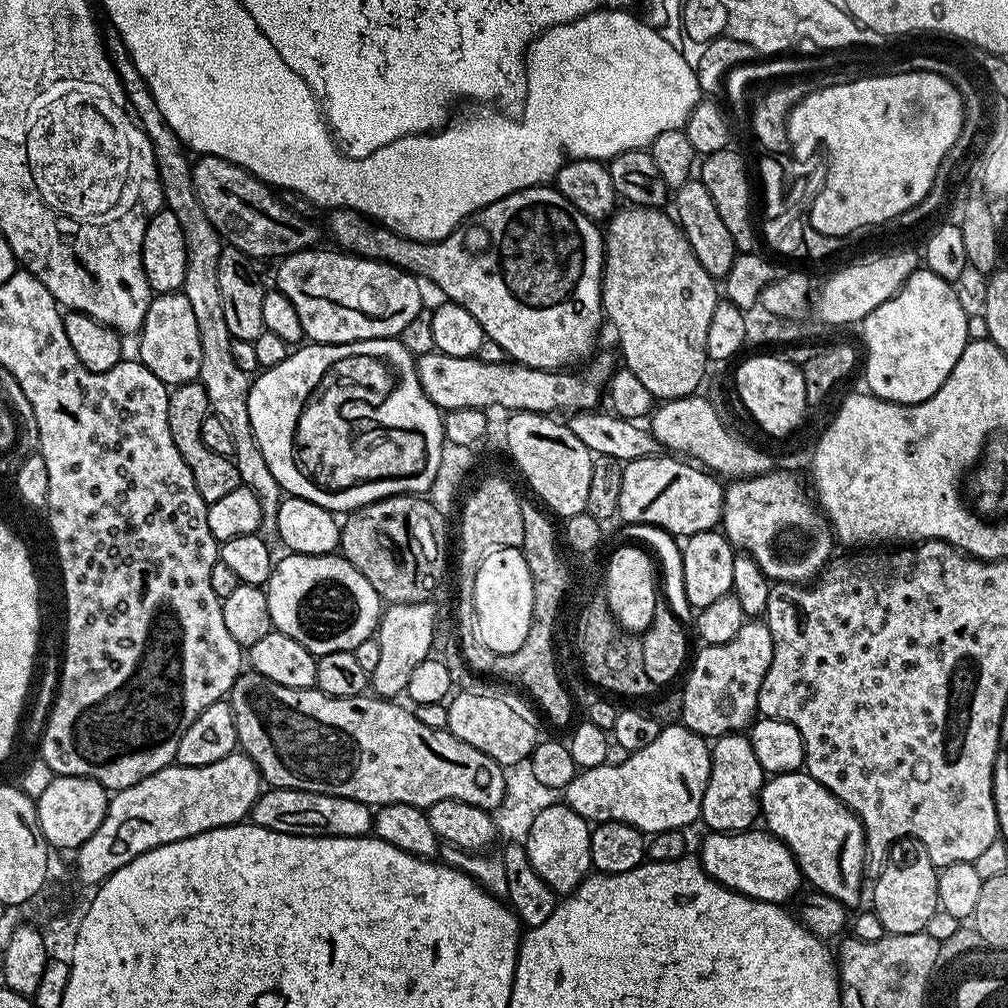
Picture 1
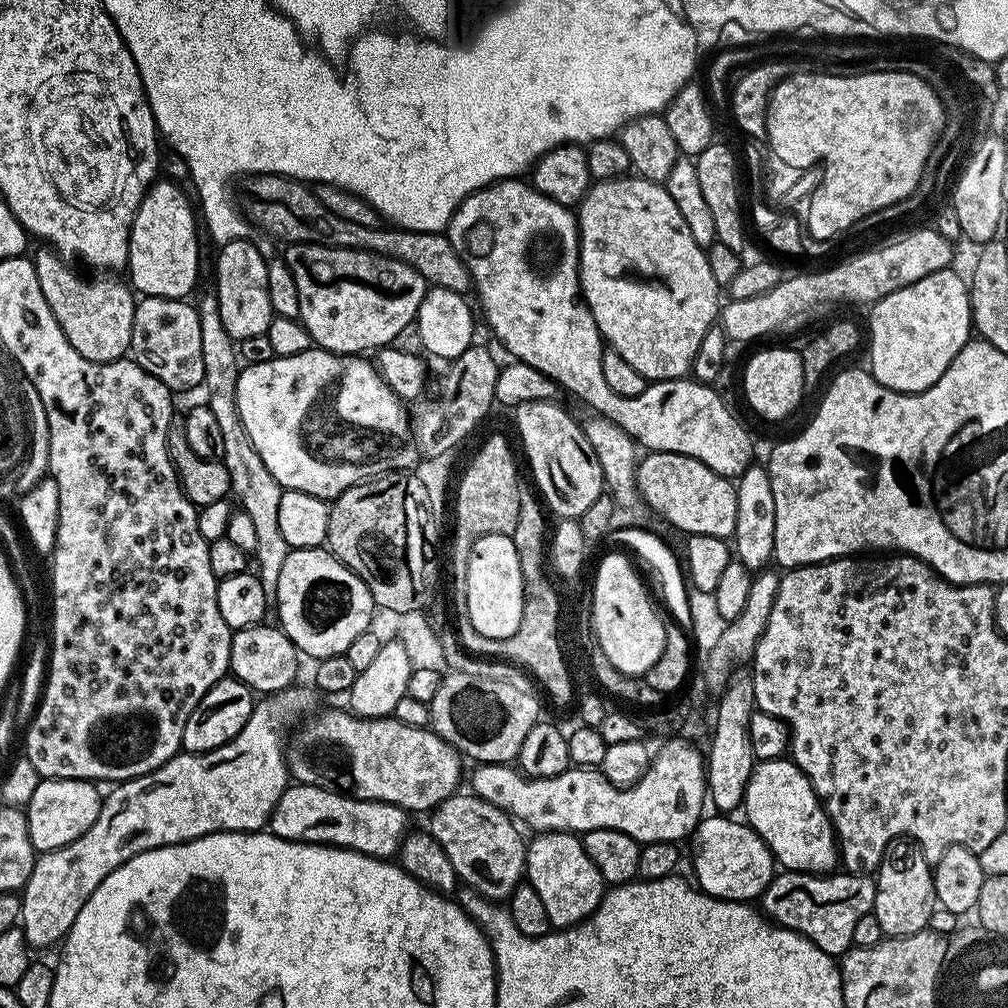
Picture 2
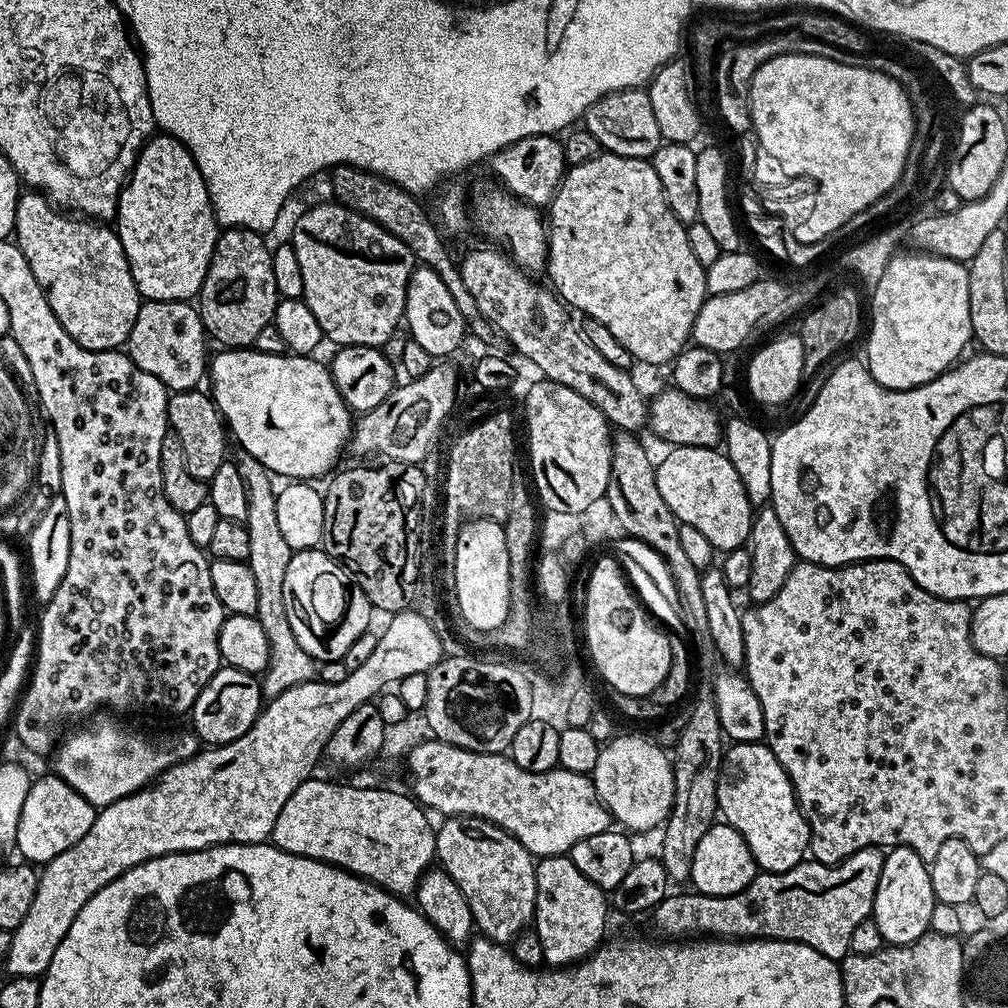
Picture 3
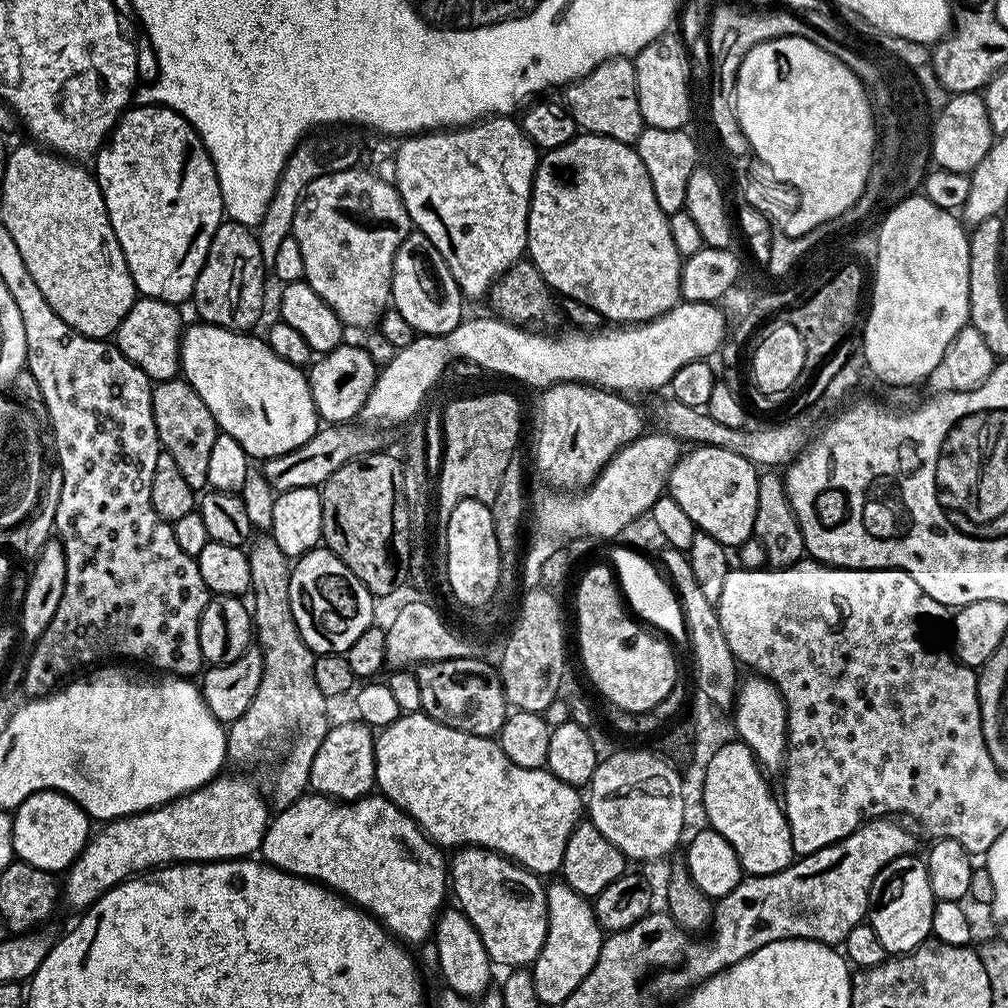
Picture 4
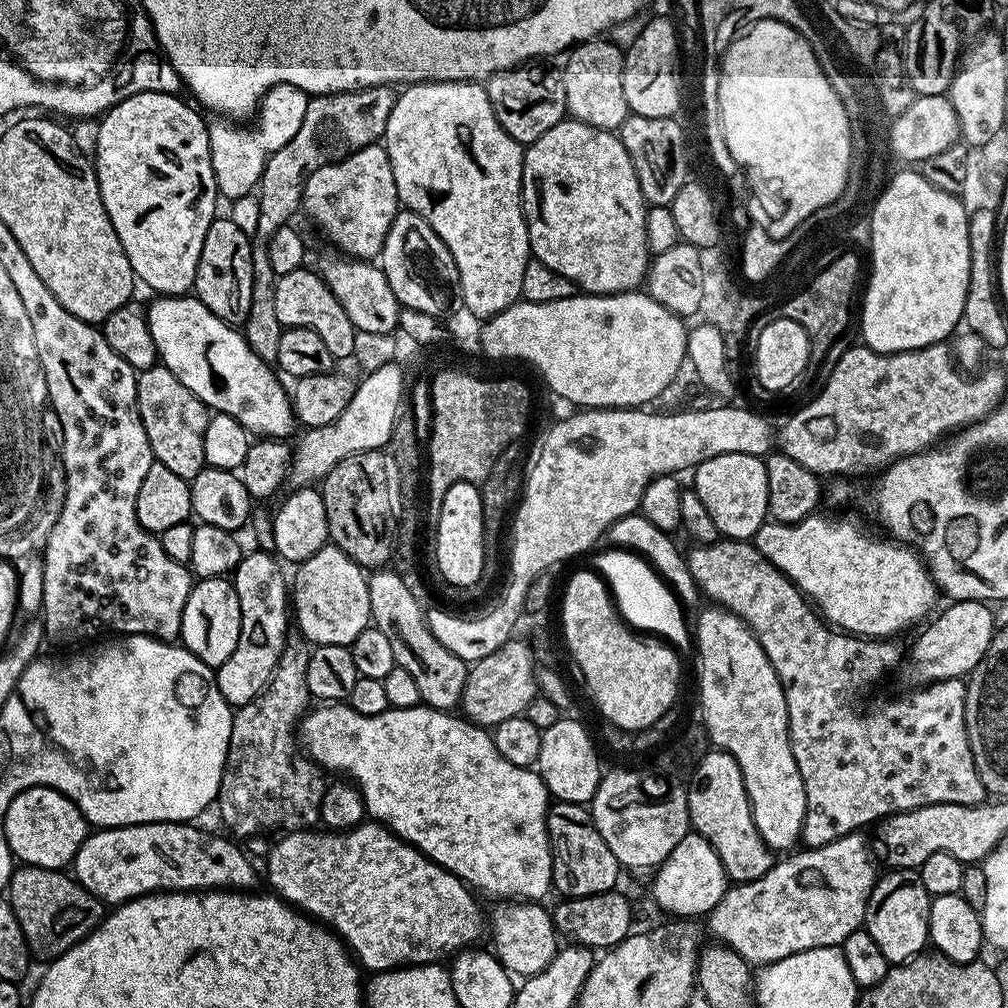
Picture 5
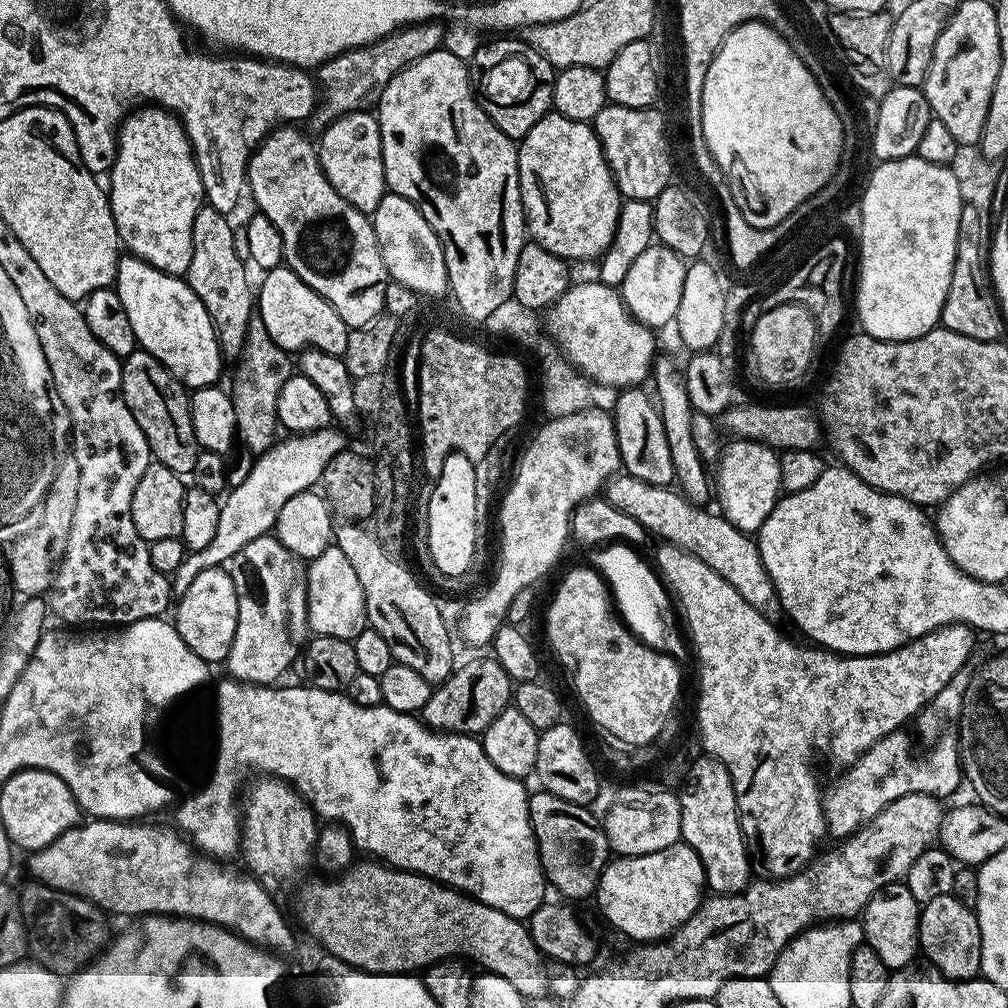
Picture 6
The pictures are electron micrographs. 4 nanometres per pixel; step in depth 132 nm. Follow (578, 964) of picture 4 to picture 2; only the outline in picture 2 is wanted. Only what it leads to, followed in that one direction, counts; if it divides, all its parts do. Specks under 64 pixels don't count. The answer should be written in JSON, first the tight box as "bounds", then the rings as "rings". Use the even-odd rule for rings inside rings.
{"bounds":[524,832,606,929],"rings":[[[538,832],[526,844],[524,874],[526,883],[538,890],[553,929],[574,928],[602,902],[606,885],[598,866],[590,862],[583,839],[574,832]]]}

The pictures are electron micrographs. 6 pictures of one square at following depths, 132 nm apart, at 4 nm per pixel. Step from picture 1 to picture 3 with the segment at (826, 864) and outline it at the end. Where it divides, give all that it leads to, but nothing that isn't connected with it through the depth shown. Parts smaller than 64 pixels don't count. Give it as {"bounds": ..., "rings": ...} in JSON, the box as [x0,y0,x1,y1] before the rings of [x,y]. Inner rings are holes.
{"bounds":[717,743,810,872],"rings":[[[733,743],[723,753],[720,777],[717,780],[717,806],[723,823],[734,826],[742,838],[746,838],[746,846],[750,846],[750,854],[754,854],[757,869],[766,872],[785,872],[798,866],[805,859],[810,842],[810,826],[802,814],[792,789],[786,770],[782,770],[782,762],[774,758],[767,743],[755,744]]]}

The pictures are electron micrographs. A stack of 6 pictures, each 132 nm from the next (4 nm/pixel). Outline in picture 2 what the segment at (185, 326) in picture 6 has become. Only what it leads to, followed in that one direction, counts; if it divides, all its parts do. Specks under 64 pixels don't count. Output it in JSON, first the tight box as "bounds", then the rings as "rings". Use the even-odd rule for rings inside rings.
{"bounds":[236,346,418,502],"rings":[[[315,346],[308,348],[302,354],[293,356],[277,356],[270,362],[258,362],[241,367],[238,386],[236,387],[236,405],[238,414],[242,418],[242,426],[246,426],[246,434],[250,434],[250,442],[254,450],[258,450],[258,458],[266,462],[266,470],[274,474],[274,478],[280,483],[280,487],[290,492],[305,492],[314,494],[318,498],[329,502],[341,496],[350,486],[360,484],[364,480],[370,480],[374,476],[393,470],[412,470],[418,459],[418,452],[411,443],[404,444],[410,436],[410,412],[407,412],[405,401],[390,390],[390,386],[382,379],[380,373],[371,359],[360,354],[337,354],[328,352],[325,348]]]}

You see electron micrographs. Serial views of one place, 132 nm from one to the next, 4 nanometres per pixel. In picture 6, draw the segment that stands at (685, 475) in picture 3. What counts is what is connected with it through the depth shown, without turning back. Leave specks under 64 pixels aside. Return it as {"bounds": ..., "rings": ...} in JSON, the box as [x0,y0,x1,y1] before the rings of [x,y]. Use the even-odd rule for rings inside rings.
{"bounds":[714,438,782,534],"rings":[[[736,438],[731,442],[733,444],[723,449],[718,460],[720,469],[714,472],[714,496],[717,501],[720,499],[719,511],[734,527],[756,534],[782,495],[780,456],[777,449],[759,444],[756,440]]]}

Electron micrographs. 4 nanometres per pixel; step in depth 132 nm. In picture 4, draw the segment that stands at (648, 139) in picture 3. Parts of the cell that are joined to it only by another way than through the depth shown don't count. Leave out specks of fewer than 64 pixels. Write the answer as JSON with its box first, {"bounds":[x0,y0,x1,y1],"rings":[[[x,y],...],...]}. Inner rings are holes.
{"bounds":[563,56,646,145],"rings":[[[615,56],[612,60],[603,60],[594,70],[590,70],[590,74],[586,74],[580,80],[573,80],[563,92],[566,111],[574,118],[577,129],[585,133],[635,145],[646,127],[642,110],[638,106],[636,66],[627,56]]]}

